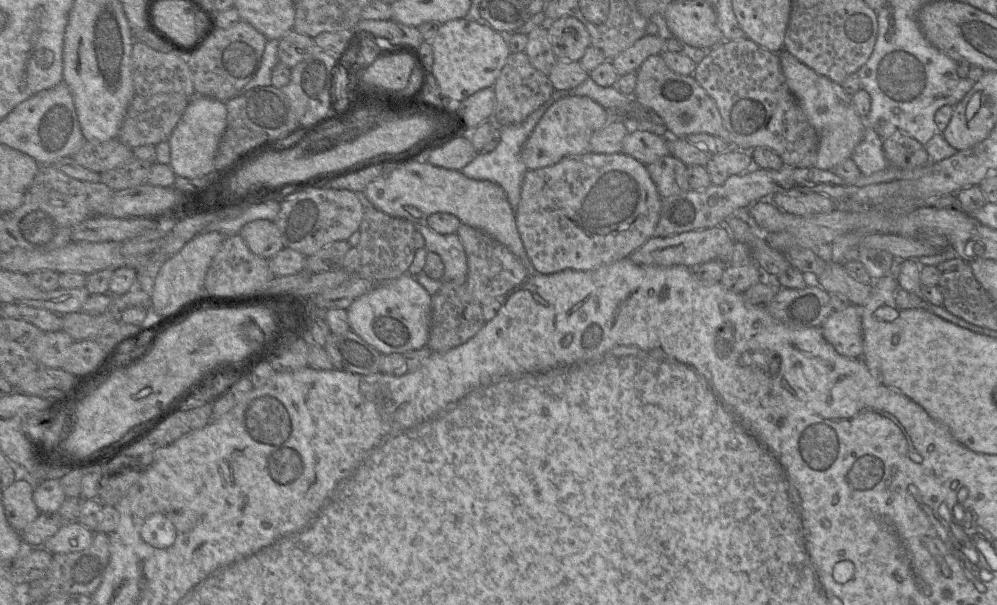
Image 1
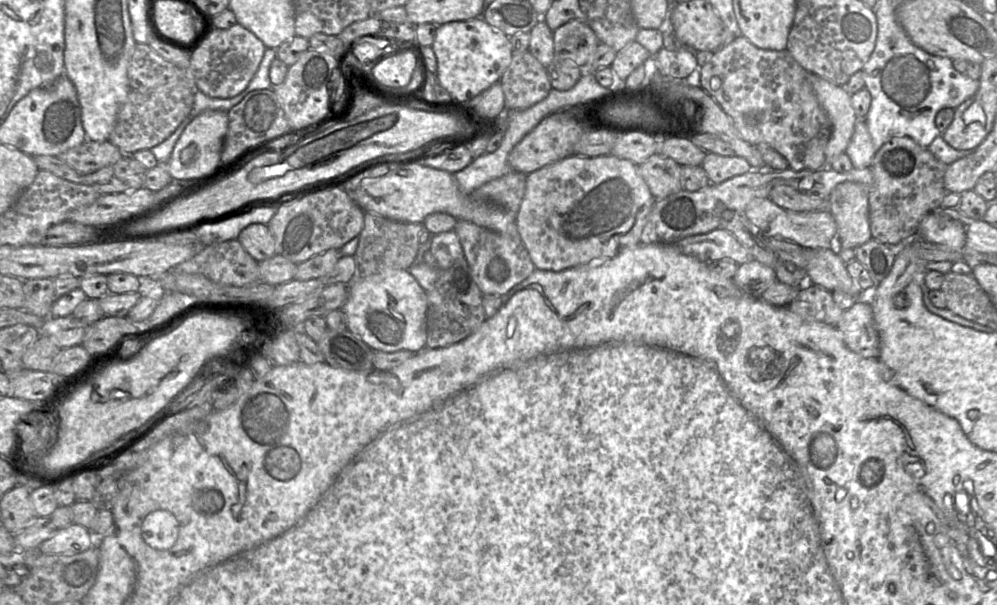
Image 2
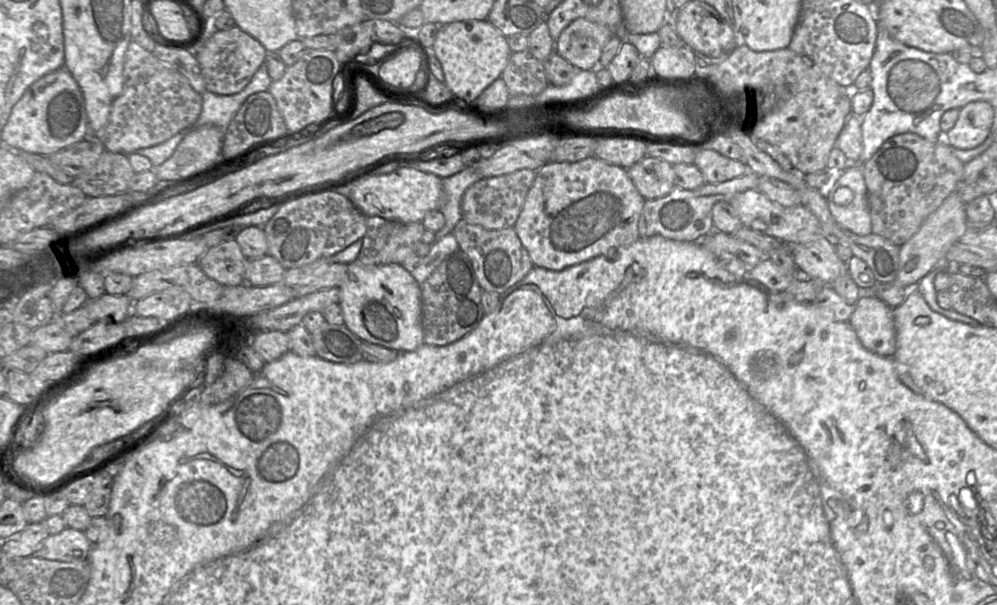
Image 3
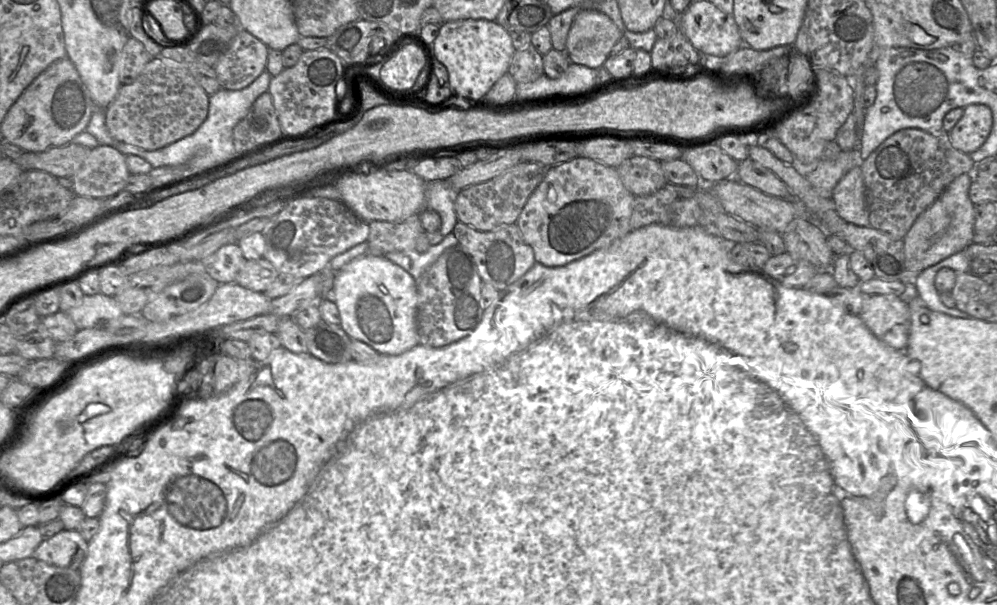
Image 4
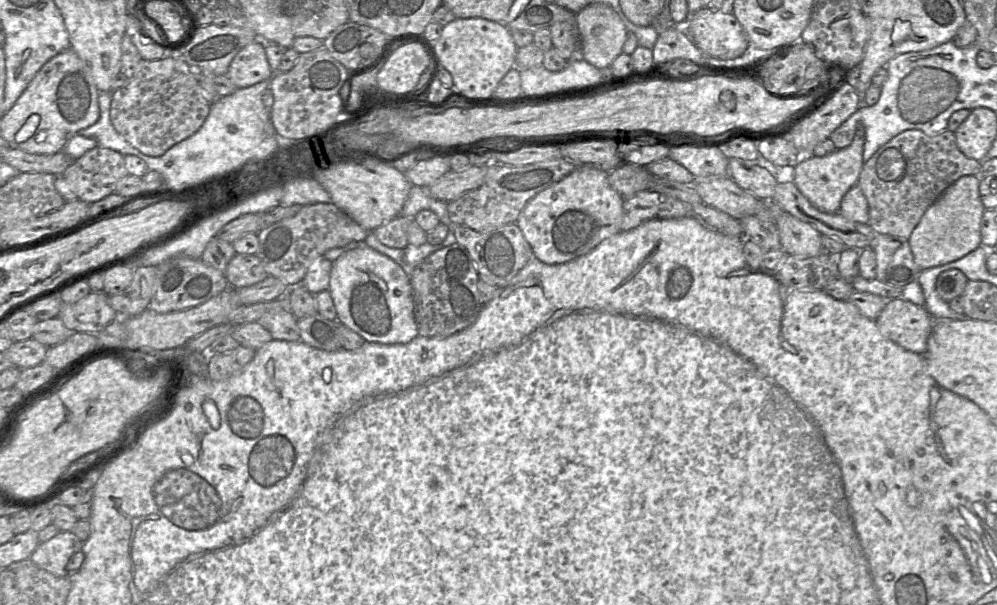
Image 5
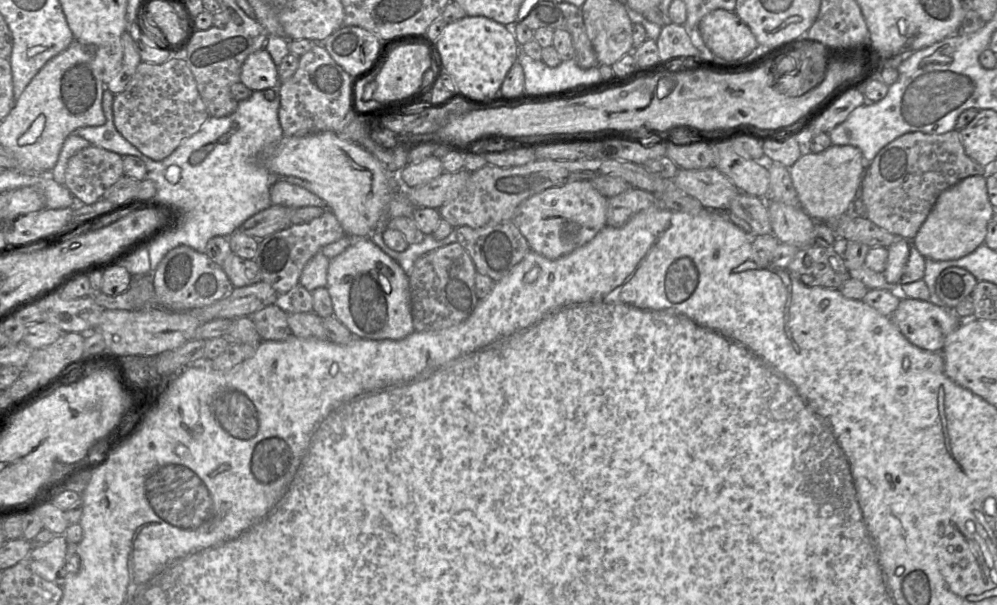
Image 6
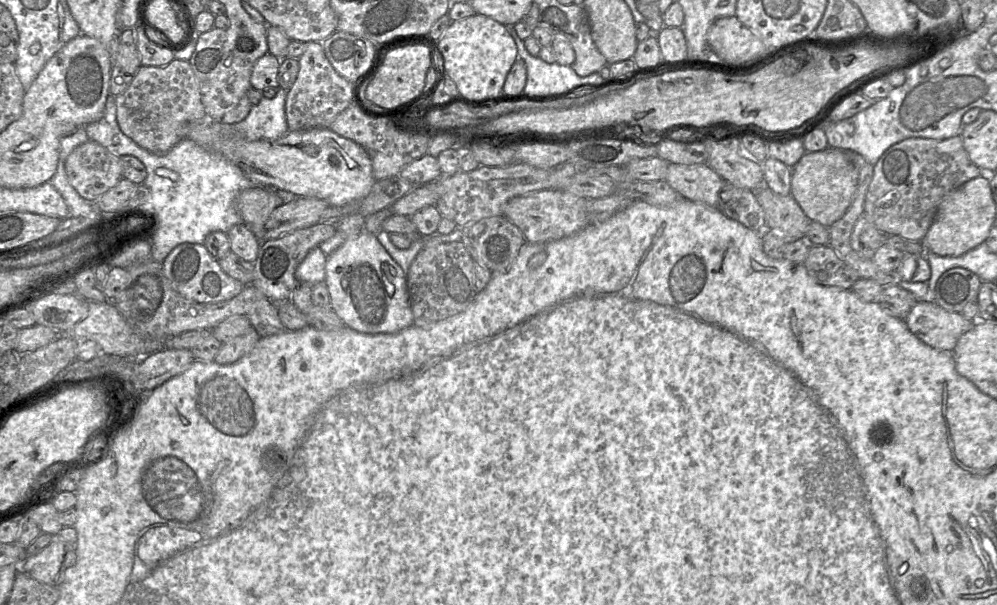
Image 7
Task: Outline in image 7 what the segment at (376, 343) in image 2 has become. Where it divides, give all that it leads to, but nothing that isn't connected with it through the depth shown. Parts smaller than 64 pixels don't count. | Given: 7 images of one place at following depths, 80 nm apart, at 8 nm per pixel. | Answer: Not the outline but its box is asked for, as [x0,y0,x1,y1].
[325,231,413,334]

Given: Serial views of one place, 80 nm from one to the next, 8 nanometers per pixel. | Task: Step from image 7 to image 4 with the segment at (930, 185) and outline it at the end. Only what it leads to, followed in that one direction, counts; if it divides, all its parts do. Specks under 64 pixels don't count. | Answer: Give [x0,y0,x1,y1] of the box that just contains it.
[863,128,977,240]

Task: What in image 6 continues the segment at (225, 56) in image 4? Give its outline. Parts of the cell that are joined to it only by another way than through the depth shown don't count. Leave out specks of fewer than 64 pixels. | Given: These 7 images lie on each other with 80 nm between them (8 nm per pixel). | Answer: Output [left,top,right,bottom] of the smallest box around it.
[240,48,278,91]

